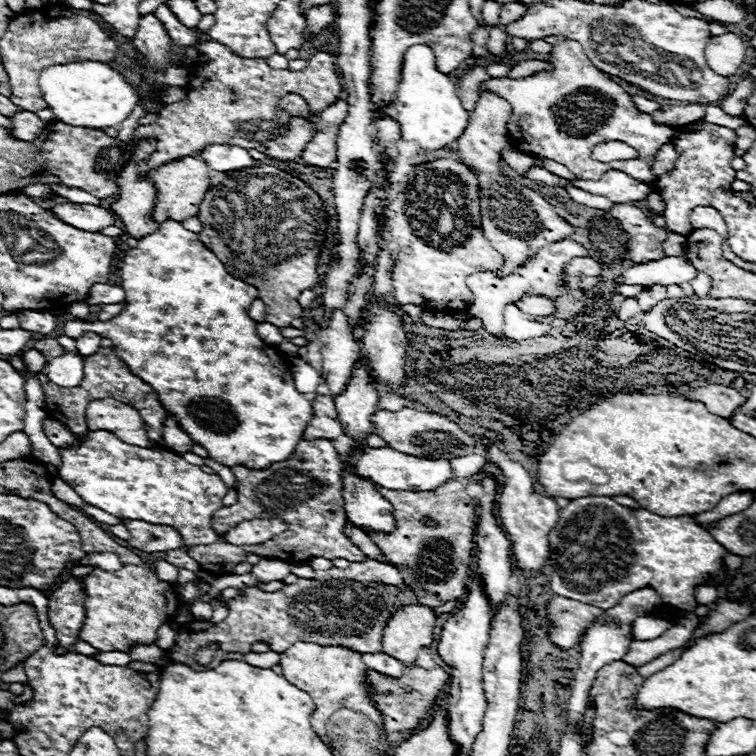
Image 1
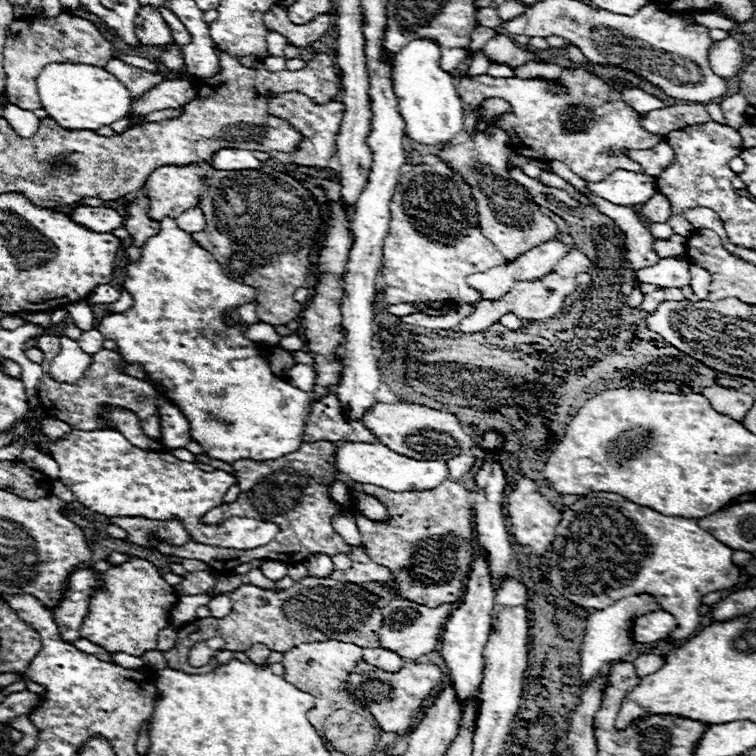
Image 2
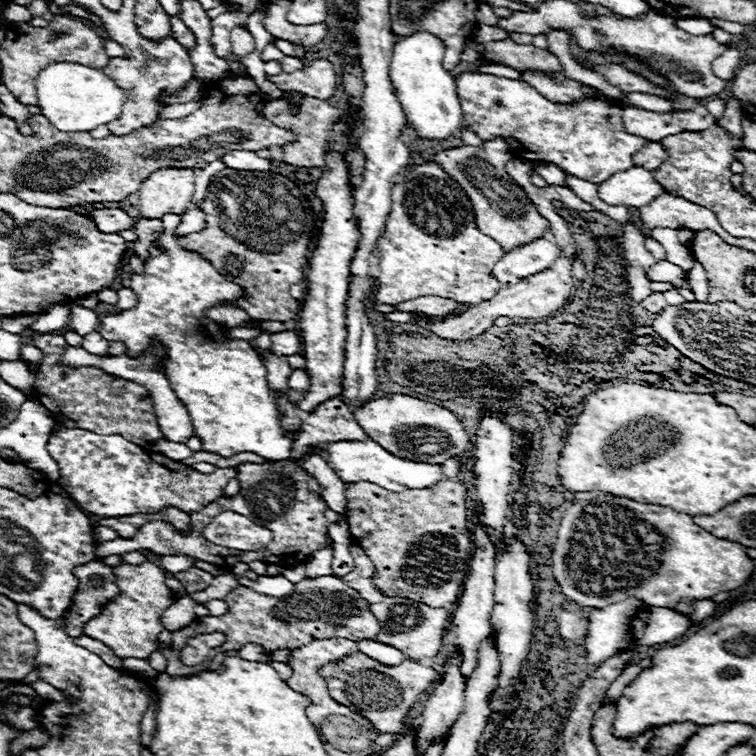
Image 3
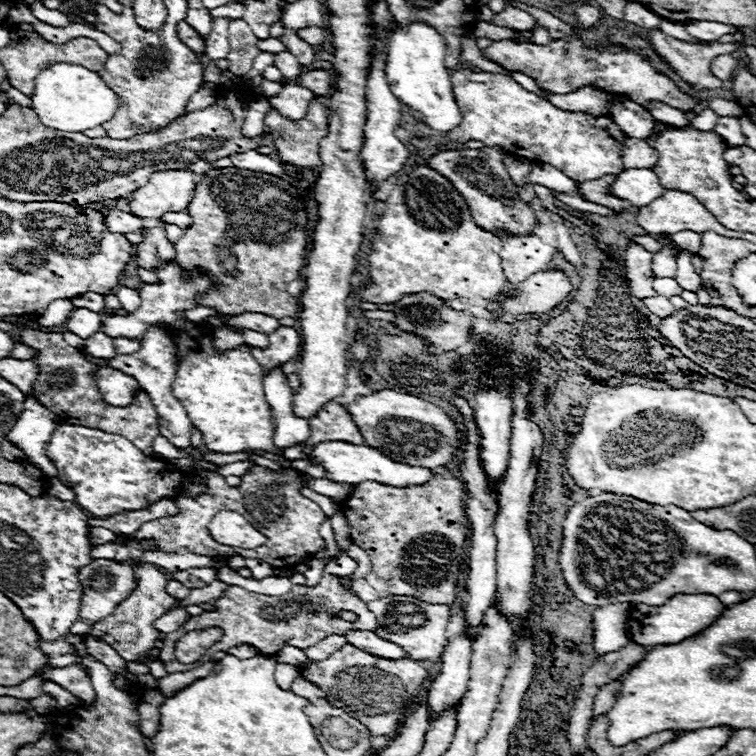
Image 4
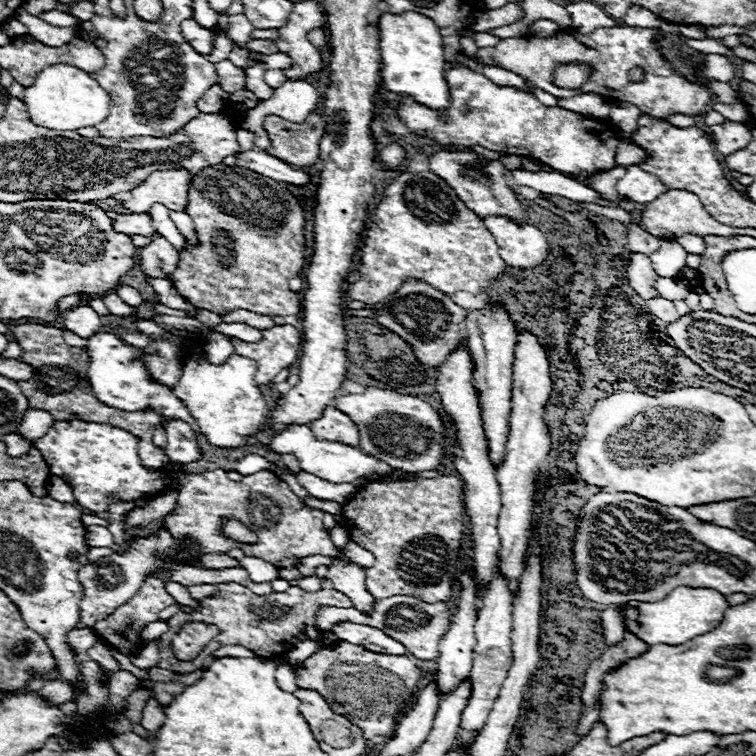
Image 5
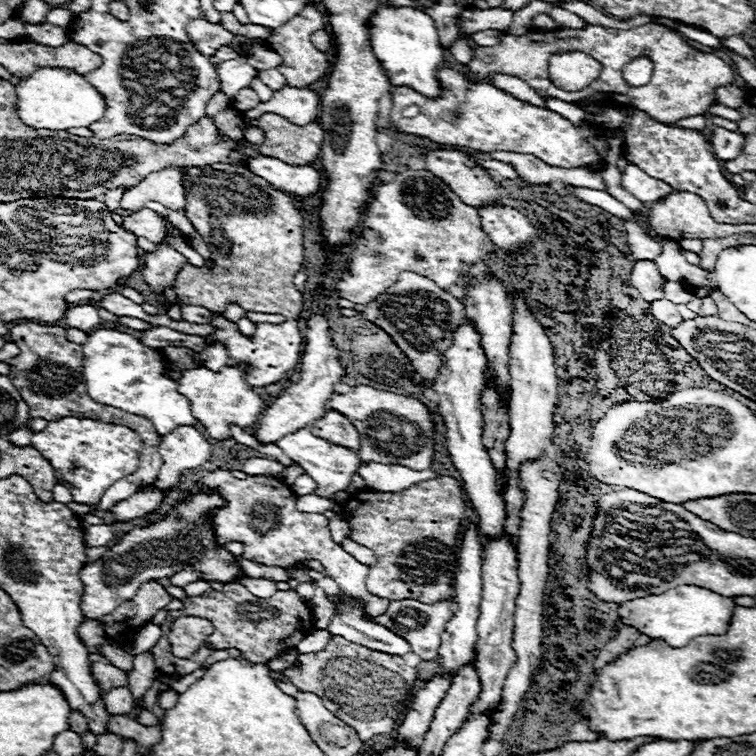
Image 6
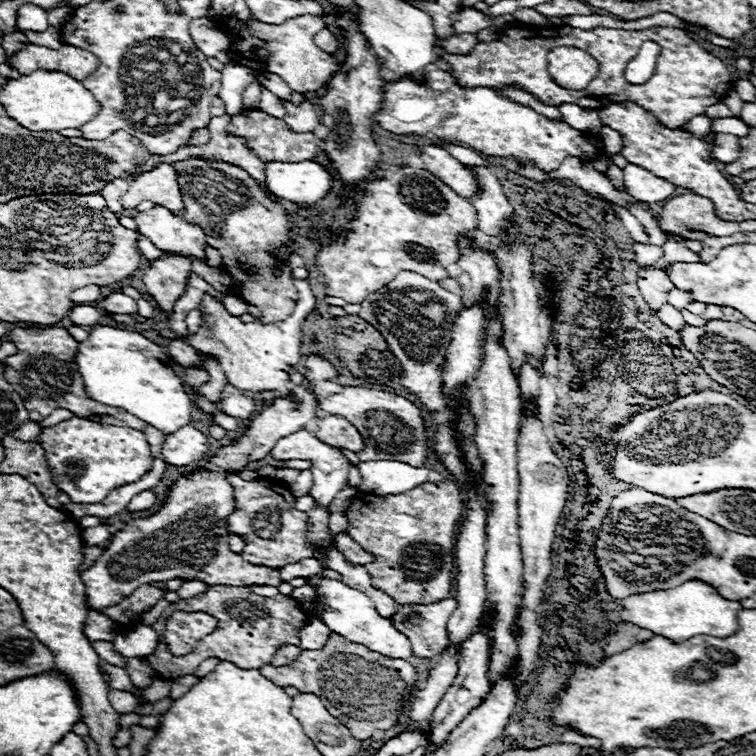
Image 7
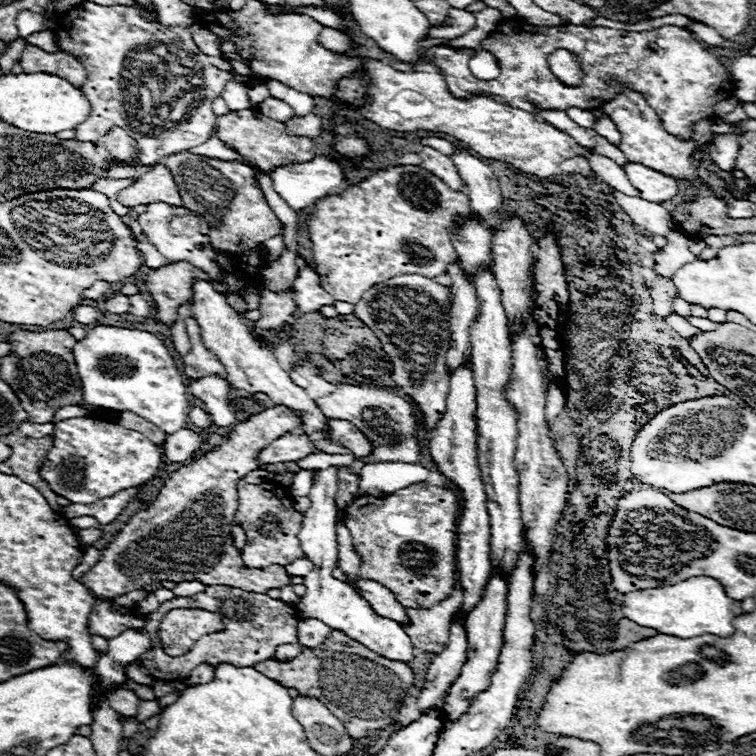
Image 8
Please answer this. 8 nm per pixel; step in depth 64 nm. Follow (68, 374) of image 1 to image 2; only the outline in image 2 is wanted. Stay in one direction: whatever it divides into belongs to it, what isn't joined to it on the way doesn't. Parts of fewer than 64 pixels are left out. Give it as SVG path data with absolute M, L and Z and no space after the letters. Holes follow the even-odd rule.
M60 337L61 351L50 364L50 374L56 380L74 382L82 376L82 372L92 364L92 356L82 352L76 341Z

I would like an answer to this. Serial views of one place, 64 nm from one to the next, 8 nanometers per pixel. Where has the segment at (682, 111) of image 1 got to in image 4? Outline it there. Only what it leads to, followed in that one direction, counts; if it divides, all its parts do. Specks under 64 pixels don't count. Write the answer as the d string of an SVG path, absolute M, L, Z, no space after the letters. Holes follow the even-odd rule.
M618 98L618 100L610 100L612 108L608 112L608 116L612 116L618 126L622 128L622 132L630 138L646 138L652 132L654 126L654 116L642 108L640 104L634 104L626 98ZM710 108L698 112L692 120L690 120L690 126L692 128L698 128L698 130L714 130L714 126L718 124L720 116L716 112L712 112Z

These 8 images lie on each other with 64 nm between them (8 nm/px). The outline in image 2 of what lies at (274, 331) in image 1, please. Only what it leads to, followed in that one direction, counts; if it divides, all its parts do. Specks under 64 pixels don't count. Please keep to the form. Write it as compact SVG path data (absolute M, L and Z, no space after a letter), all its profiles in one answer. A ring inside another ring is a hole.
M256 322L256 324L250 324L244 332L246 338L250 340L256 340L256 342L268 342L270 346L278 346L278 340L280 336L274 332L274 326L266 324L266 322Z

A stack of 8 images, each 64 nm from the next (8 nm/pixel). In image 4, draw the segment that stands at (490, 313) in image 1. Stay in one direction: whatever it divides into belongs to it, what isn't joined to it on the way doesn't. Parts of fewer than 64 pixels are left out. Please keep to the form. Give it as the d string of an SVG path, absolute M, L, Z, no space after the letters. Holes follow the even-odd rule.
M536 234L526 236L498 236L502 240L502 268L508 282L522 282L530 274L544 270L554 256L554 248L542 242Z

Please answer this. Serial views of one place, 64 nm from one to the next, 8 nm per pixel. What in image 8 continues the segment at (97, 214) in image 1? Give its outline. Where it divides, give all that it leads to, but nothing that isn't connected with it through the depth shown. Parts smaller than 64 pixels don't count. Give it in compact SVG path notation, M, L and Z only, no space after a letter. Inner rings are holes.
M152 202L148 206L148 210L138 216L138 222L144 230L144 234L148 236L148 242L152 242L158 252L162 252L162 256L168 258L168 262L190 262L192 266L200 268L202 272L206 272L212 280L222 280L224 270L216 264L216 254L214 248L208 240L208 222L204 220L204 216L200 216L198 212L192 212L184 206L170 206L164 202Z

